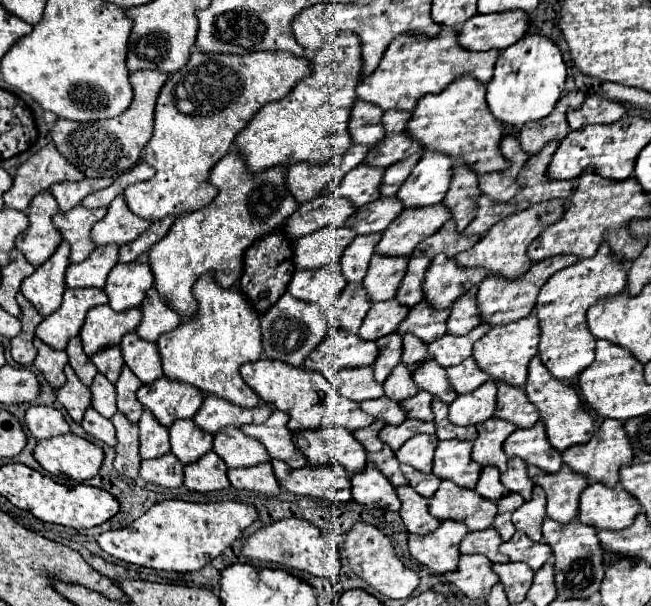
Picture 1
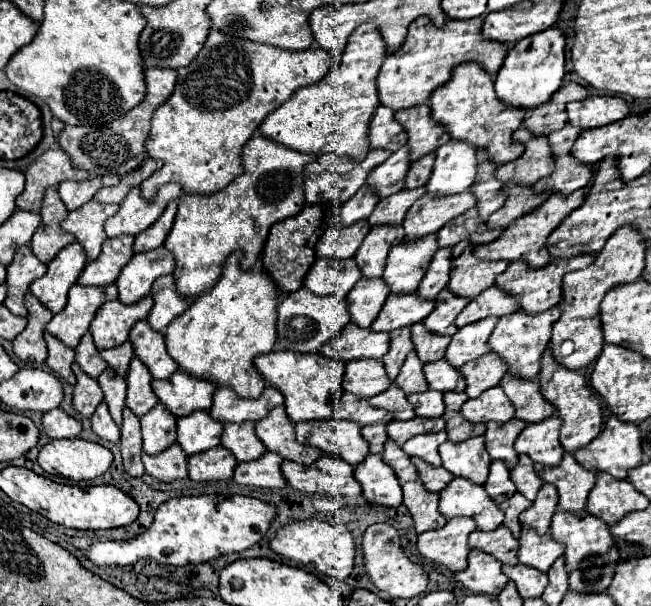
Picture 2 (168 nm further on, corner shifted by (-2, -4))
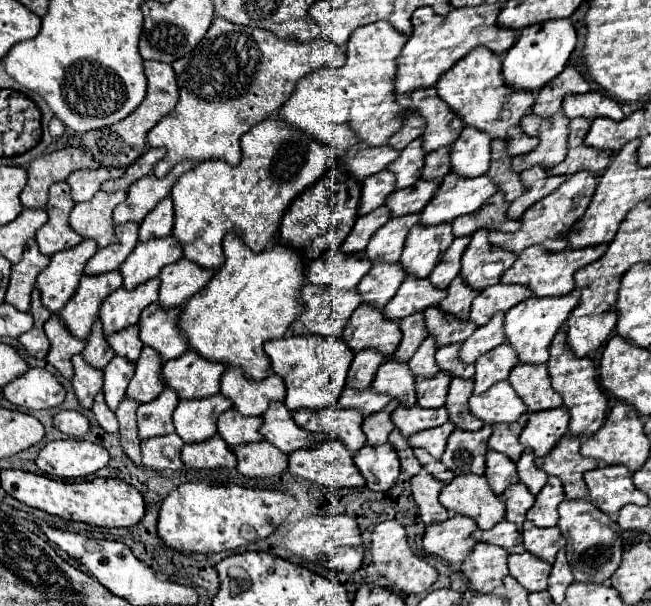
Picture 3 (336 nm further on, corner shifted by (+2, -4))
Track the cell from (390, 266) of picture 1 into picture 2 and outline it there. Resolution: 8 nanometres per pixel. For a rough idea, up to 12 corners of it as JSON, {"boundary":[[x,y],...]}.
{"boundary":[[438,238],[400,242],[384,280],[394,294],[416,292]]}

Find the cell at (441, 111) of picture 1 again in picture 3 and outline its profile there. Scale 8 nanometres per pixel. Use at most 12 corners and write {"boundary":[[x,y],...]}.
{"boundary":[[476,48],[436,84],[466,126],[508,140],[538,140],[520,130],[532,94],[500,86],[500,58]]}

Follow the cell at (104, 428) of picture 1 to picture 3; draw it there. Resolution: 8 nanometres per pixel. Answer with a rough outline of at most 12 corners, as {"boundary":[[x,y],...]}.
{"boundary":[[96,394],[92,412],[106,432],[118,432],[118,420],[108,410],[104,394]]}

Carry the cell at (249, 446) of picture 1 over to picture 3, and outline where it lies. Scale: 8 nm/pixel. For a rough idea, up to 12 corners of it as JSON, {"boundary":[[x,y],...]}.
{"boundary":[[230,408],[218,418],[218,434],[230,448],[262,442],[260,416]]}

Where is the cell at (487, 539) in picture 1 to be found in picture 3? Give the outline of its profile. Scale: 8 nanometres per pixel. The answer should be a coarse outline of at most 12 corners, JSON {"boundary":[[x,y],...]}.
{"boundary":[[512,522],[476,530],[474,540],[496,544],[508,554],[522,554],[522,534]]}

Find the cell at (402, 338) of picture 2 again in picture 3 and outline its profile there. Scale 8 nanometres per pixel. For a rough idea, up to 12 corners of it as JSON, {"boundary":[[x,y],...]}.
{"boundary":[[412,314],[400,320],[402,340],[392,358],[406,364],[428,336],[424,318]]}

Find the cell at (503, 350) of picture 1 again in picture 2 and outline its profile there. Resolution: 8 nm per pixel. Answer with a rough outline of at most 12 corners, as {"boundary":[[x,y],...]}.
{"boundary":[[560,308],[500,318],[490,348],[534,380]]}

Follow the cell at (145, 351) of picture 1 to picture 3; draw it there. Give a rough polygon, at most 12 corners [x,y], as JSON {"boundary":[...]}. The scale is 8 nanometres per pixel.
{"boundary":[[154,302],[138,320],[142,344],[164,362],[180,358],[188,342],[176,334],[176,312]]}

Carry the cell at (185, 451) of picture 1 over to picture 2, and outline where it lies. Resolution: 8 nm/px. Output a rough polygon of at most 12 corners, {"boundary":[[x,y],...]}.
{"boundary":[[210,410],[178,418],[188,456],[220,446],[222,422]]}

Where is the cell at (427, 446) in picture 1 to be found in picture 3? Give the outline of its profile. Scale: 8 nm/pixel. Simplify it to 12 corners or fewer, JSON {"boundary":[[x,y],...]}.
{"boundary":[[452,422],[408,438],[410,448],[424,448],[440,460]]}

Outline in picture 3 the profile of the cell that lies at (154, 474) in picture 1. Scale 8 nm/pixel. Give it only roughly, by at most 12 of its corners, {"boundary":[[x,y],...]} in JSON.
{"boundary":[[178,434],[142,442],[142,464],[152,470],[180,470]]}

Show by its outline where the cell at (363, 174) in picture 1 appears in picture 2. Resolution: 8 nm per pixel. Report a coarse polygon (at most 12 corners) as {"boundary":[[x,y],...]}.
{"boundary":[[408,146],[370,172],[366,184],[380,198],[404,190]]}

